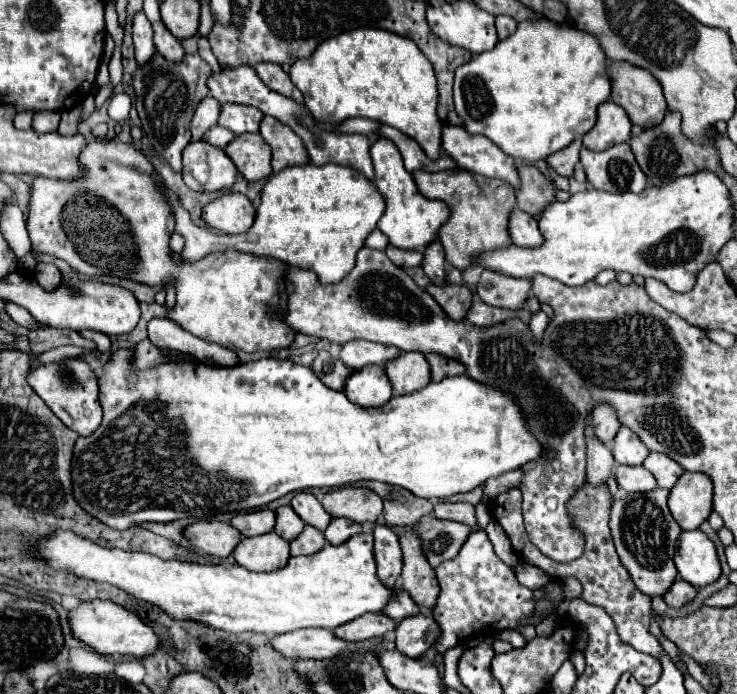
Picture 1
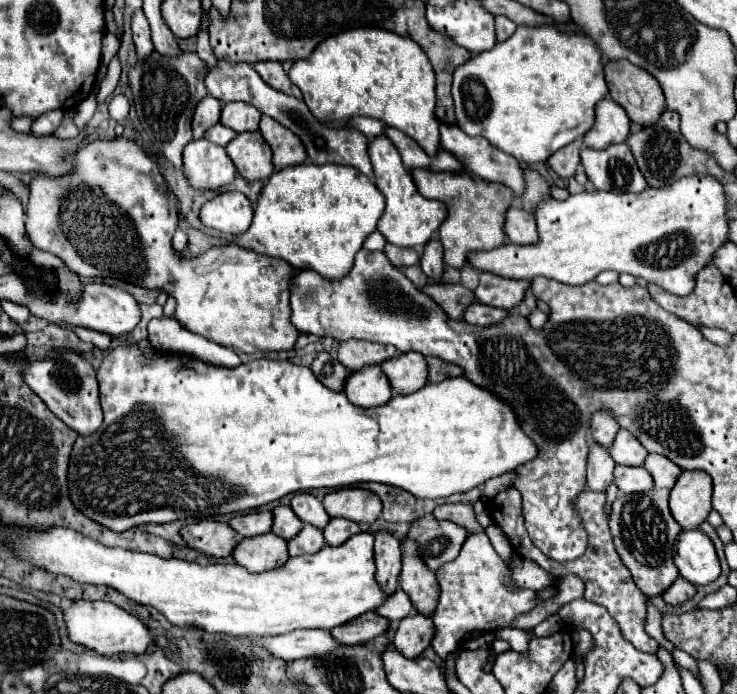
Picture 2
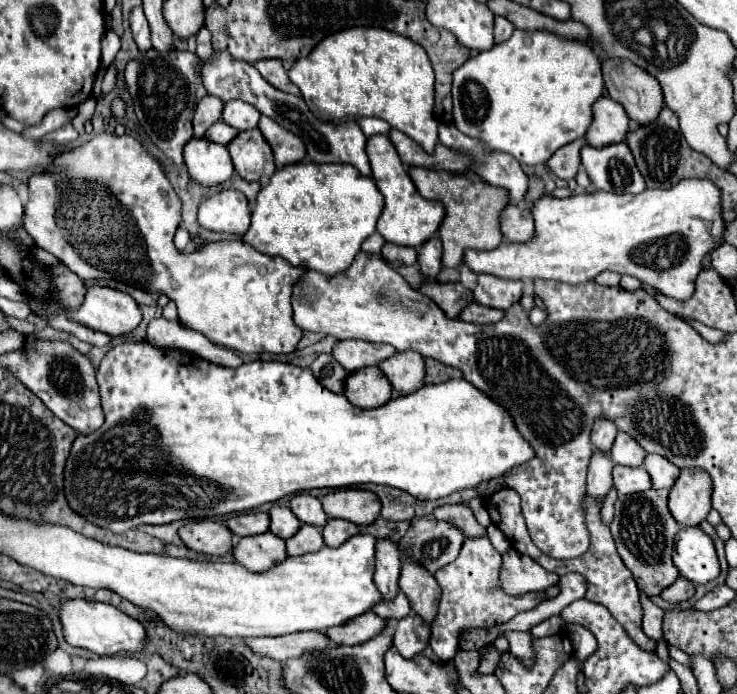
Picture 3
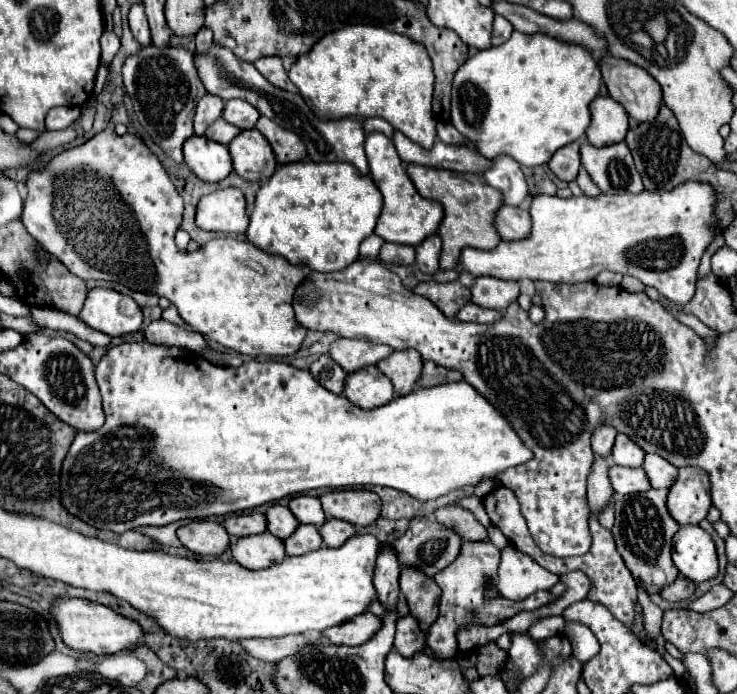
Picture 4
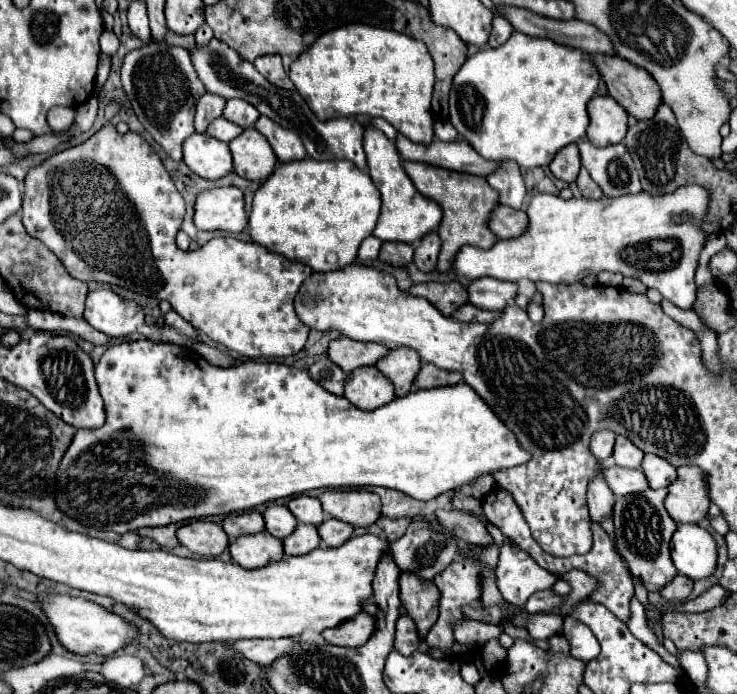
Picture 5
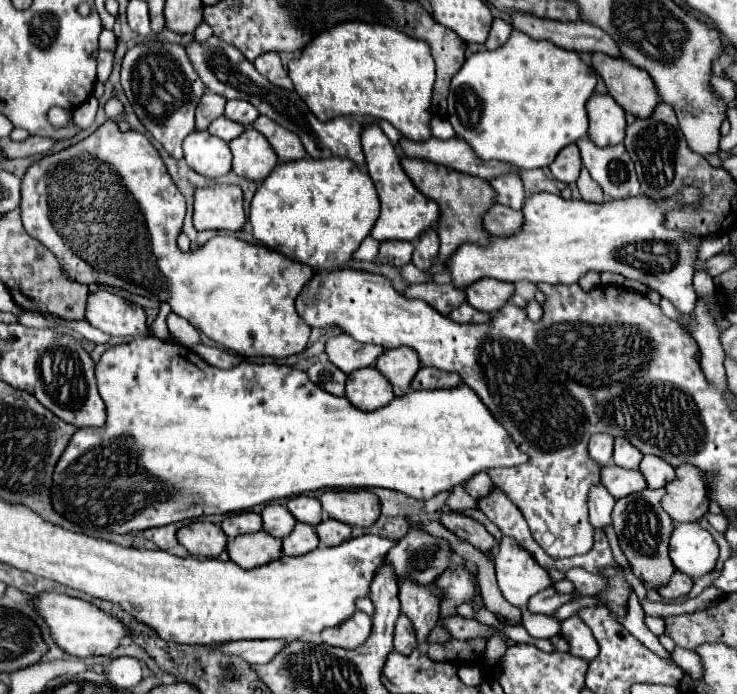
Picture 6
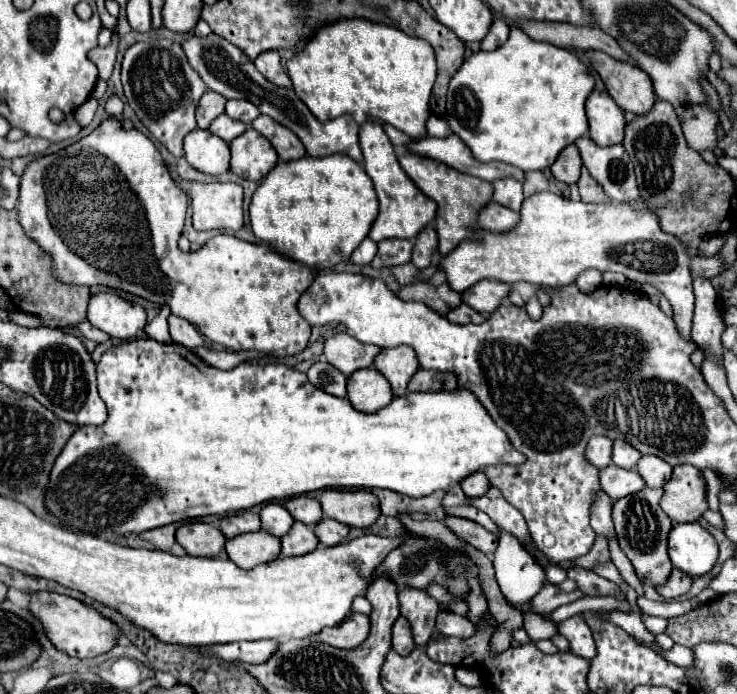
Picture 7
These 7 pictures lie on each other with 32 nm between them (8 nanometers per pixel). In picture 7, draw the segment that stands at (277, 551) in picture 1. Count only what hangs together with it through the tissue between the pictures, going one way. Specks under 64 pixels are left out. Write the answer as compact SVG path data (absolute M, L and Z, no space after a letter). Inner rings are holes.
M258 530L258 532L250 532L250 534L240 534L232 540L226 542L226 552L230 556L232 562L236 562L236 566L250 570L258 564L266 564L272 562L280 556L280 538Z

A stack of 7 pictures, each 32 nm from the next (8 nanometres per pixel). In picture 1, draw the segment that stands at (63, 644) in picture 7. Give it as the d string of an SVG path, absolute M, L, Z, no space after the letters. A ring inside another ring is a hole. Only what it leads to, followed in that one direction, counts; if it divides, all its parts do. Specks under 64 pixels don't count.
M110 600L80 602L80 606L70 612L70 626L76 638L80 638L104 656L144 658L160 650L160 638L156 636L156 632L152 632L152 628L144 624L134 612L128 612L124 606Z

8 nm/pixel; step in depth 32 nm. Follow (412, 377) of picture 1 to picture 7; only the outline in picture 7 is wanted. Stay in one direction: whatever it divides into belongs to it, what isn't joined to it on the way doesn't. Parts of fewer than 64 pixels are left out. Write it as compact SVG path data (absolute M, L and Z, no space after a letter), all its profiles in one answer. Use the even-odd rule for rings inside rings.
M398 346L398 348L384 348L376 356L374 366L378 372L382 372L382 376L388 378L388 382L392 384L394 396L404 396L408 390L408 380L416 374L420 364L412 348Z

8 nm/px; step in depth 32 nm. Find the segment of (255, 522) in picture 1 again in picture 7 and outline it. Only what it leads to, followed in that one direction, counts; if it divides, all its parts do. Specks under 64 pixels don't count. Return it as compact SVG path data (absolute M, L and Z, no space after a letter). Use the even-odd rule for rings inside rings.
M240 512L240 514L230 514L222 518L220 530L224 532L226 538L246 534L246 532L256 532L260 530L260 516L254 512Z

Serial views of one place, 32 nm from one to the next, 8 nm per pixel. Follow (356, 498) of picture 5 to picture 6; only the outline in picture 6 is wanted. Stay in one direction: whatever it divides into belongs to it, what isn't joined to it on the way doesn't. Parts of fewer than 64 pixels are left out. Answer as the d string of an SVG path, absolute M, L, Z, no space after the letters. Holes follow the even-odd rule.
M326 490L320 496L328 518L350 526L372 526L380 518L380 500L370 490Z

